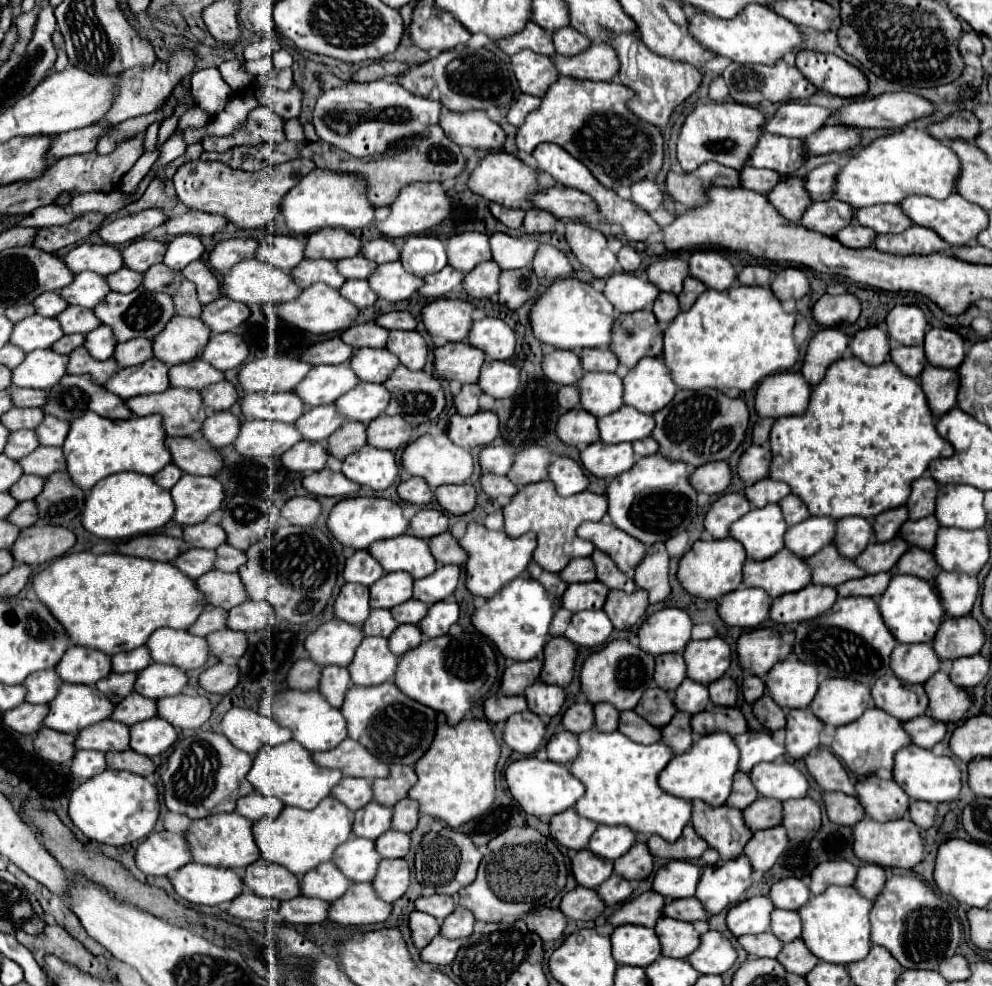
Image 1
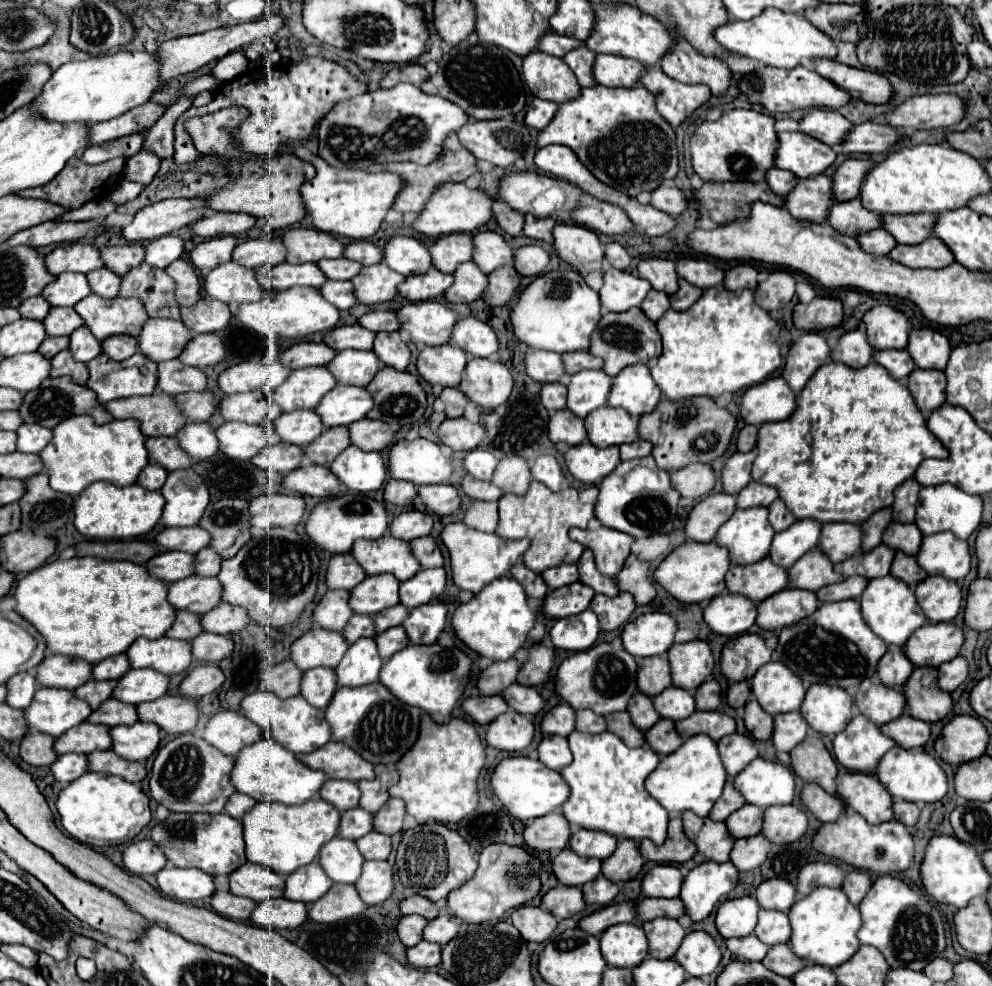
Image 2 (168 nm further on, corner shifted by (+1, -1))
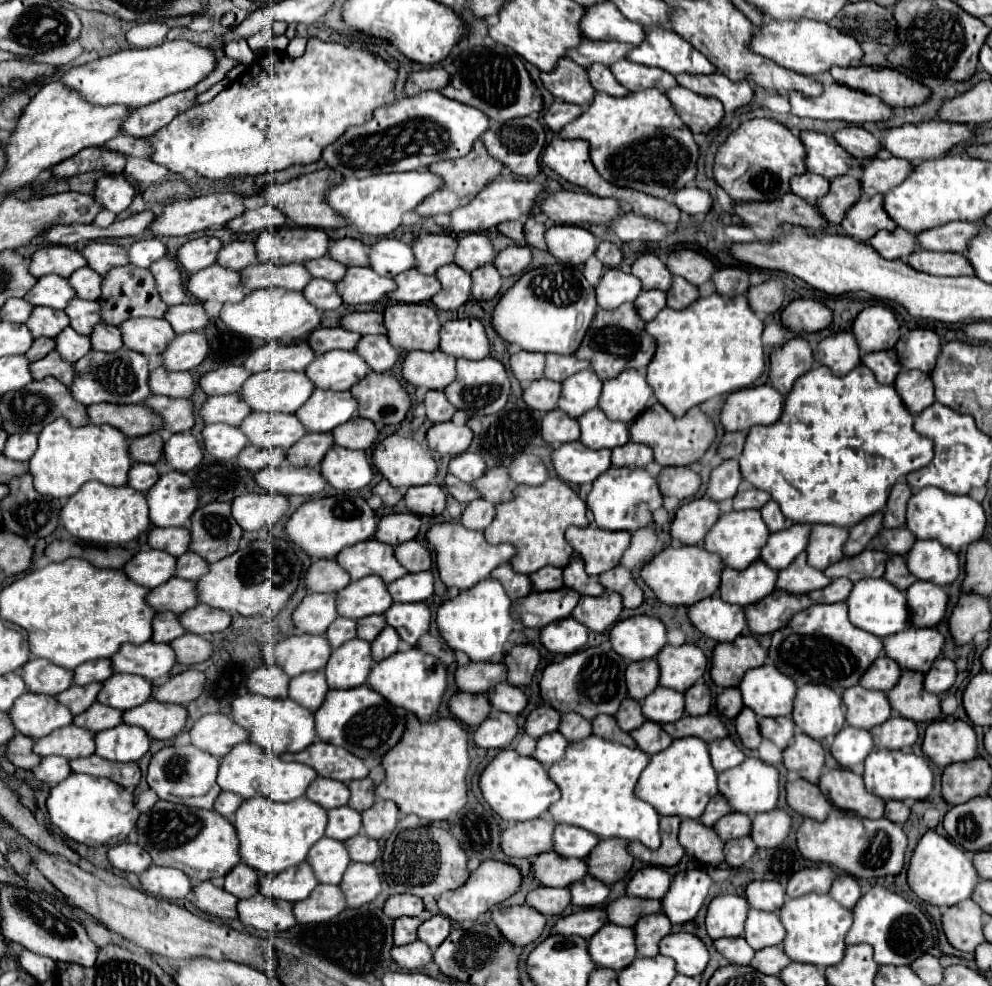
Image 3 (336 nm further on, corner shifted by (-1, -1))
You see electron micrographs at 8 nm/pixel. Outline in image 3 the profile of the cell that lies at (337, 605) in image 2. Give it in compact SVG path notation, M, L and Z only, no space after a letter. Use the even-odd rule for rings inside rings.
M308 593L294 611L292 619L300 631L324 635L334 619L338 619L336 593Z

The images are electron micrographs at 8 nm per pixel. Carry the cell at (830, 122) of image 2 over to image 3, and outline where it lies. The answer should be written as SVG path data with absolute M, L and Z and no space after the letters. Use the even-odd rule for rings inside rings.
M858 125L838 129L834 133L834 139L840 147L844 147L854 157L872 157L882 149L880 141L870 131L858 127Z

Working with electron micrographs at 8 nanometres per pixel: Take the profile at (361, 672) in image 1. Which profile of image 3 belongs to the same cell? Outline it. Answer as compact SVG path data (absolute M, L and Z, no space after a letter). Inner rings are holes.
M356 637L354 641L346 641L346 645L334 649L324 673L330 689L350 689L368 681L372 665L370 643Z

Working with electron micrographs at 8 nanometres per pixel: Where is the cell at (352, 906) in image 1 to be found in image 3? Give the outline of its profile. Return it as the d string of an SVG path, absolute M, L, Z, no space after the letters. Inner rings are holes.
M318 885L306 901L294 903L298 923L326 923L346 909L346 897L338 885Z

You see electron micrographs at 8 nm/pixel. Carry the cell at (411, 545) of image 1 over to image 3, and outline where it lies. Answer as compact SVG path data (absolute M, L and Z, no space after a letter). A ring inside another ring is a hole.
M376 539L342 549L336 561L350 573L352 581L366 575L380 575L386 583L392 583L408 573L406 567L396 559L394 547Z

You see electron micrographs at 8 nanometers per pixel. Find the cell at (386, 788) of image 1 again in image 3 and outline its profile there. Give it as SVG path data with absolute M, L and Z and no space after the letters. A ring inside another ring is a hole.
M378 765L378 767L374 767L374 769L370 771L368 777L358 779L358 781L350 781L350 783L348 783L348 789L350 789L352 797L350 797L350 801L348 801L348 807L356 809L356 811L366 811L366 809L370 809L370 807L376 803L374 791L376 791L376 787L382 783L384 777L386 777L386 773L384 773L382 765Z

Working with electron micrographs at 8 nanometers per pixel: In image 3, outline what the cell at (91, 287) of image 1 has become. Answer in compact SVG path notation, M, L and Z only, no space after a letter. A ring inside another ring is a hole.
M44 275L38 279L38 283L30 289L30 293L24 297L32 305L44 305L52 309L66 309L68 303L76 297L74 287L66 277L60 275Z

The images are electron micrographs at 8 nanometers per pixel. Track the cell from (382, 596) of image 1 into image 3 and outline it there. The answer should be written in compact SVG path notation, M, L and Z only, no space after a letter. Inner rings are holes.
M368 575L358 581L352 581L346 589L338 591L336 597L338 615L350 617L354 621L374 613L386 613L386 609L394 603L386 583L378 575Z

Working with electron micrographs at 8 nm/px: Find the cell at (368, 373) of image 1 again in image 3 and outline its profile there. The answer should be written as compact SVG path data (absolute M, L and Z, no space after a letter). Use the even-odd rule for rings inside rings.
M330 351L318 355L314 365L306 367L306 375L320 389L348 391L352 385L362 381L368 375L370 367L356 351Z

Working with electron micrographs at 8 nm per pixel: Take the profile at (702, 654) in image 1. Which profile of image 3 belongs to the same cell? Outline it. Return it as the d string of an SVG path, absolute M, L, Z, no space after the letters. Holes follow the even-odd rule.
M684 643L680 647L666 645L666 649L658 653L658 663L662 669L660 685L678 689L680 693L690 689L706 671L706 655L694 643Z

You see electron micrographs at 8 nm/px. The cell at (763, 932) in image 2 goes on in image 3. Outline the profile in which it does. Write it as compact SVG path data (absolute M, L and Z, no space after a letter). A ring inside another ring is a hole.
M750 909L746 919L746 931L744 931L744 939L748 941L750 947L762 949L770 945L780 945L784 937L786 937L786 929L778 913Z

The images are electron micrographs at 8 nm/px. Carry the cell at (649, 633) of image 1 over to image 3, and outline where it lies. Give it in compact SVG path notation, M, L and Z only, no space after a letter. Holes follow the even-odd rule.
M648 615L618 621L610 631L612 649L628 661L656 657L666 645L666 625Z

